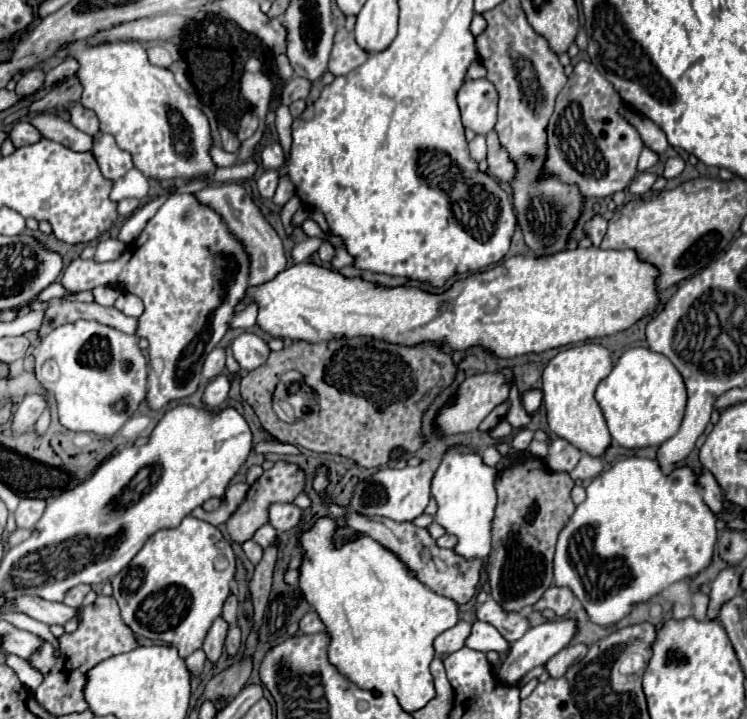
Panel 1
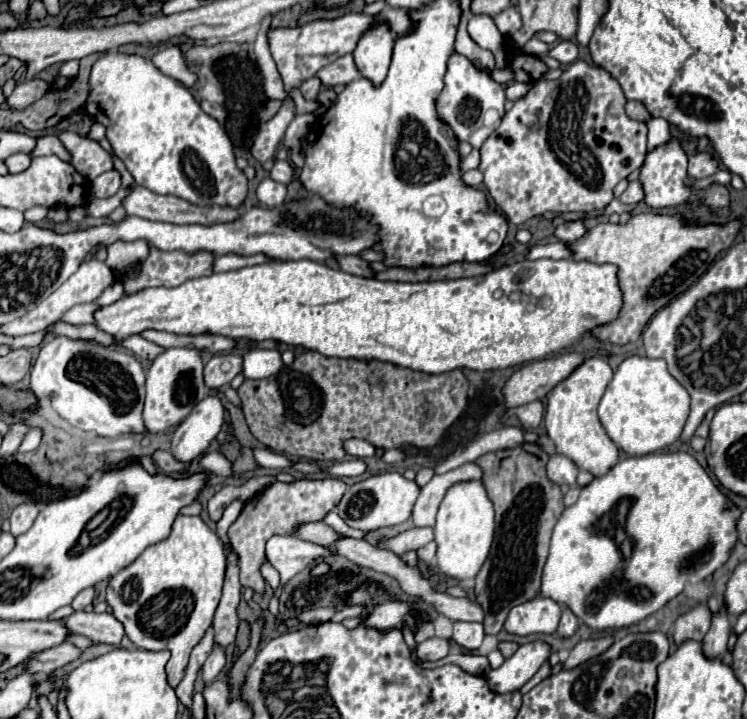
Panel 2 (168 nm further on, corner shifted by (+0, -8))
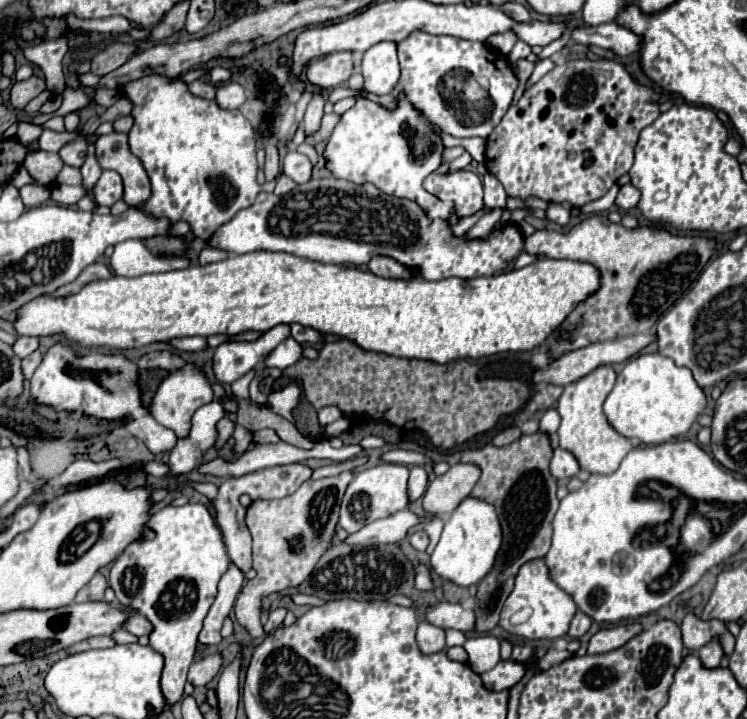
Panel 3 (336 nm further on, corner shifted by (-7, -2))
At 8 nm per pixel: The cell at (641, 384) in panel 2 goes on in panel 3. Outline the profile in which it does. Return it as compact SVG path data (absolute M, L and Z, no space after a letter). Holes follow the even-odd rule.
M641 354L631 358L619 372L603 412L621 436L637 438L643 444L663 444L685 434L705 406L707 398L689 368L681 368L661 354Z

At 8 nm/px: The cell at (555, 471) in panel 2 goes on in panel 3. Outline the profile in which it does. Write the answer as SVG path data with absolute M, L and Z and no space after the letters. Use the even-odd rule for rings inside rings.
M555 448L549 468L555 478L571 478L579 472L579 464L577 464L575 456L563 448Z

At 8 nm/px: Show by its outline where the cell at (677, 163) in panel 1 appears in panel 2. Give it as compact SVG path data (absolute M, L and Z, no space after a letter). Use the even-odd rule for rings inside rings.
M700 154L688 160L688 176L706 178L718 170L718 160L710 154Z

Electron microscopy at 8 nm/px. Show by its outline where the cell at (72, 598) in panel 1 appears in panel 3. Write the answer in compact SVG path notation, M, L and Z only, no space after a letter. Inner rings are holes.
M97 572L89 584L85 588L79 590L79 594L75 596L75 602L87 602L87 600L103 600L103 594L105 594L105 588L107 588L107 580L101 572Z

